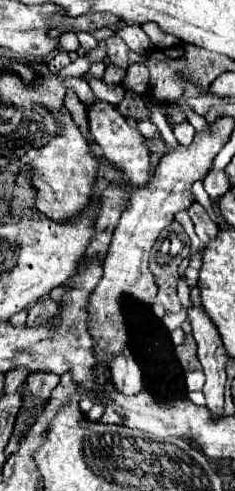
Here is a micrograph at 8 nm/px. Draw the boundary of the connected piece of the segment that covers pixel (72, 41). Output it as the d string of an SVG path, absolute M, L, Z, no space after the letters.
M73 32L63 34L62 37L60 37L58 48L53 50L53 52L50 52L49 57L53 58L56 51L58 51L61 47L67 52L76 52L80 47L77 35Z

